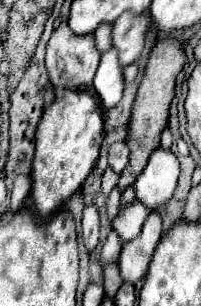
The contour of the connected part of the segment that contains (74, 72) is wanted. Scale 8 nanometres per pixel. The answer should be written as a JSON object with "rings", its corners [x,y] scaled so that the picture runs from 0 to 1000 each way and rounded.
{"rings":[[[333,62],[303,69],[303,82],[284,88],[284,101],[264,101],[244,141],[234,141],[234,180],[224,180],[224,212],[244,232],[244,258],[264,271],[274,291],[313,291],[313,284],[443,284],[483,212],[493,212],[493,160],[473,154],[473,121],[463,114],[373,114],[343,82]]]}

